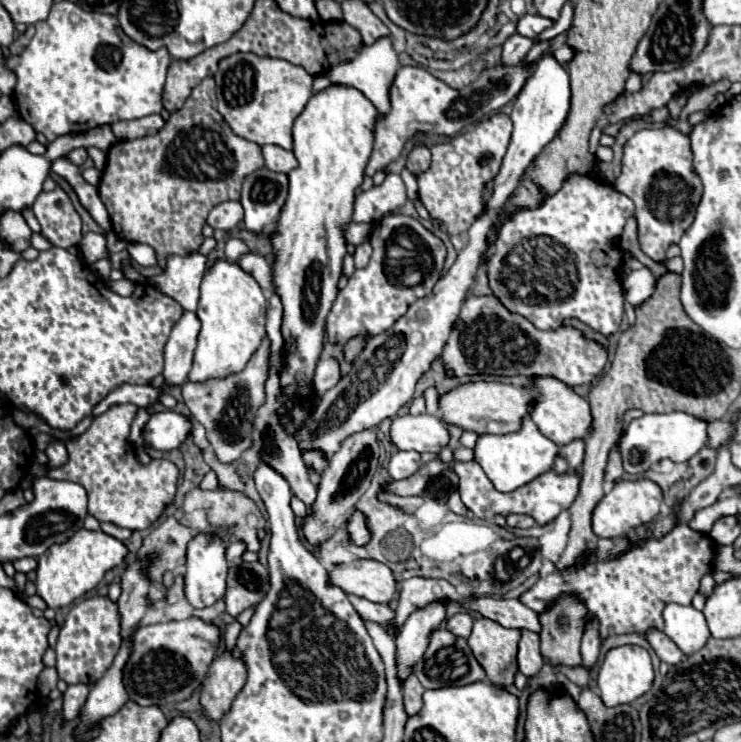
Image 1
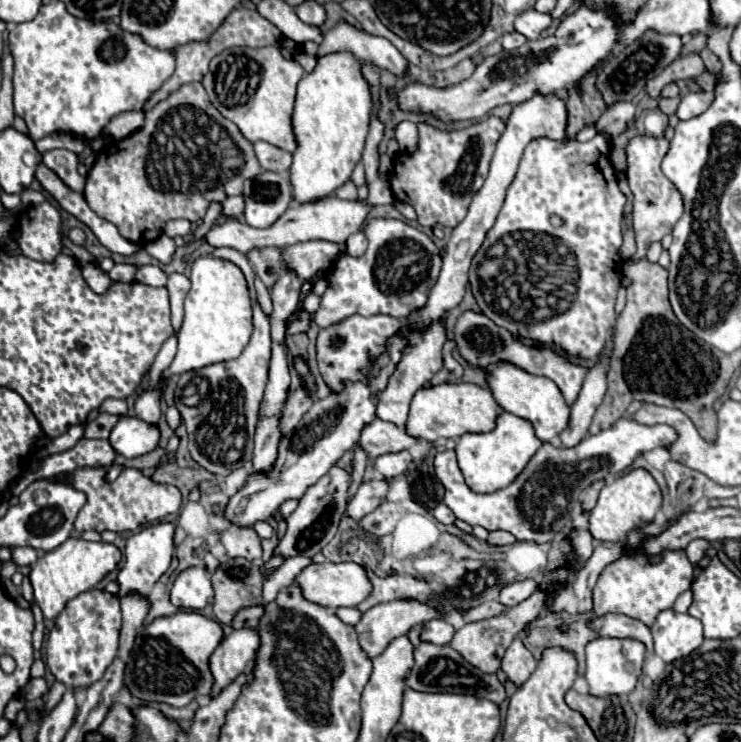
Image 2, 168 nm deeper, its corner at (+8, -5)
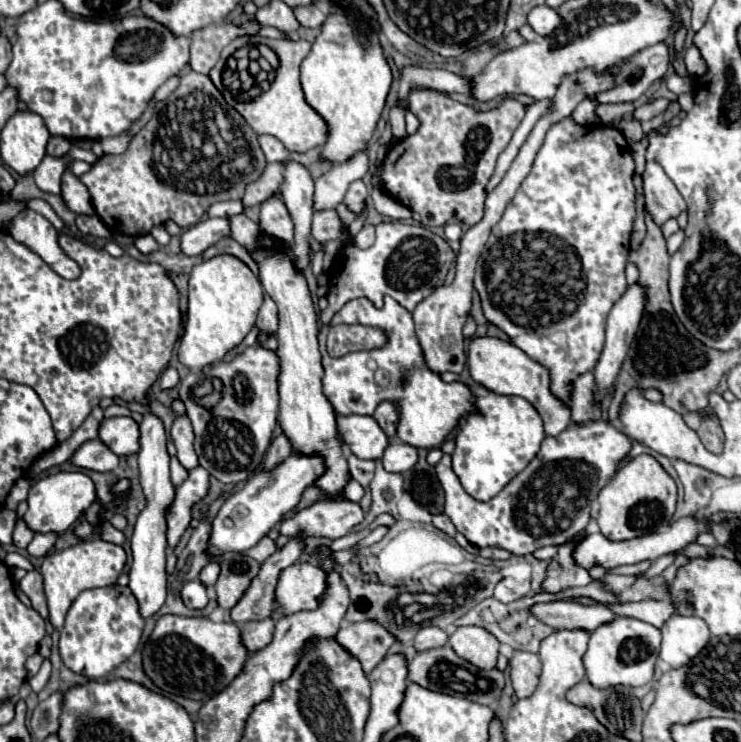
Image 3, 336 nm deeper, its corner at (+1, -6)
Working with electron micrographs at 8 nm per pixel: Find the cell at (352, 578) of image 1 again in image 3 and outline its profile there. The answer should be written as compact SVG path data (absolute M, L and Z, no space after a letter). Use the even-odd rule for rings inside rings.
M296 562L280 572L274 598L278 614L294 614L300 610L314 610L324 592L326 574L310 562Z

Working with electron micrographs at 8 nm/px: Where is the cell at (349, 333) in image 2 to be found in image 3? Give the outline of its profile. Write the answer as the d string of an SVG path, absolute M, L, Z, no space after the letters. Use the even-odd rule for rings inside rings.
M384 296L384 306L382 308L376 308L368 298L356 298L356 300L350 300L346 302L332 318L332 324L364 324L364 326L376 326L376 328L382 328L386 330L388 334L388 344L380 350L362 350L362 352L348 352L340 358L332 358L328 352L326 352L326 334L328 334L328 326L322 326L320 334L318 334L318 342L320 342L320 354L322 354L322 366L324 366L324 378L322 378L322 390L328 398L328 402L332 404L334 412L338 414L364 414L364 416L372 416L374 414L374 408L388 400L392 404L396 404L398 408L398 438L414 448L438 448L444 438L452 432L452 428L456 426L456 422L466 414L466 412L472 412L472 394L468 390L466 384L462 382L444 382L440 378L440 374L432 372L430 368L422 366L422 348L418 344L418 338L414 334L414 322L412 322L412 314L400 306L394 298L390 296ZM376 370L382 370L388 378L388 384L386 386L378 386L374 384L374 372Z

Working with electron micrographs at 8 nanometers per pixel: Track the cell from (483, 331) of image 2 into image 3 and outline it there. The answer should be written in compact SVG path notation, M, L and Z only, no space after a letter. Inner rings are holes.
M586 372L572 384L572 396L570 396L570 410L572 410L572 420L576 424L590 422L590 420L600 420L602 410L600 406L594 406L594 374Z

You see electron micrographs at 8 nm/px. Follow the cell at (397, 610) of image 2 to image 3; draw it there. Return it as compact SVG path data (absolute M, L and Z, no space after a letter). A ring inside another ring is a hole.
M344 622L336 634L336 642L362 664L364 674L370 674L376 664L384 660L388 648L394 644L394 638L376 622Z

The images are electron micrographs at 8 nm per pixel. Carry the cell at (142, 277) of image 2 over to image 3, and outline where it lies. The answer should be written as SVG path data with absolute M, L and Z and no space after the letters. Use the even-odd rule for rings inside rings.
M228 200L228 202L216 202L208 208L208 214L222 214L224 218L232 216L232 214L240 214L242 212L242 200Z

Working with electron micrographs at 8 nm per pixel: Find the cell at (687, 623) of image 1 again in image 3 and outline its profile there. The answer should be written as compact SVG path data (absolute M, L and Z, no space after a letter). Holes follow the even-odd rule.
M674 614L662 626L660 658L672 668L686 666L710 640L710 630L702 618Z

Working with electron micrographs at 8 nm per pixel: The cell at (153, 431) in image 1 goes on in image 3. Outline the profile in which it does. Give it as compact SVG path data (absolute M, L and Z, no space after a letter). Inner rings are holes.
M104 418L98 428L98 440L118 456L136 454L138 434L138 424L132 418Z

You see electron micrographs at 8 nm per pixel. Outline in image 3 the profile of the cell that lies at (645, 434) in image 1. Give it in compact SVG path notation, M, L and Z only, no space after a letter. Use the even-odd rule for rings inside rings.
M608 422L572 424L558 436L546 436L536 458L488 502L474 500L464 492L460 480L452 474L450 454L444 454L434 470L446 496L444 514L470 544L504 548L510 554L522 556L542 546L564 544L566 538L586 530L592 502L628 452L630 438Z

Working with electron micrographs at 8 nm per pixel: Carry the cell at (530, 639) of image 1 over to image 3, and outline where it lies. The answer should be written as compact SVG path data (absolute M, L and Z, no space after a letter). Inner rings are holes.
M514 652L510 658L510 678L516 690L518 698L528 698L536 686L538 686L538 678L542 672L542 664L538 654L532 652Z

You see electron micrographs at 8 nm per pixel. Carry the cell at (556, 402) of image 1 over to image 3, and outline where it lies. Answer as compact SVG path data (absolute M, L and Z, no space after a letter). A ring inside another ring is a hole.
M480 336L472 338L468 346L468 370L470 376L486 386L488 390L496 394L508 394L508 396L522 396L526 398L542 416L544 420L544 432L548 436L556 436L562 430L568 428L570 424L570 408L560 402L552 392L550 392L550 378L548 370L534 362L524 350L514 346L512 342L500 340L500 338L490 338L490 336Z

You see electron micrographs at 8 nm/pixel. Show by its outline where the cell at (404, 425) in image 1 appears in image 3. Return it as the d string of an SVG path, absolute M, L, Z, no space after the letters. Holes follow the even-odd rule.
M336 416L336 422L344 446L358 458L378 460L390 442L372 416Z

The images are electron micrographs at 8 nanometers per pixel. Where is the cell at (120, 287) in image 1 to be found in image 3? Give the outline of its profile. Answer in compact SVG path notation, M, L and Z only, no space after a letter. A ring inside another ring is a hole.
M30 200L30 202L28 202L28 206L30 206L32 210L36 210L36 212L40 212L42 216L46 216L46 218L54 224L54 228L56 228L56 230L62 230L62 228L64 228L64 222L56 216L56 212L50 208L50 204L48 204L48 202L44 202L44 200Z

